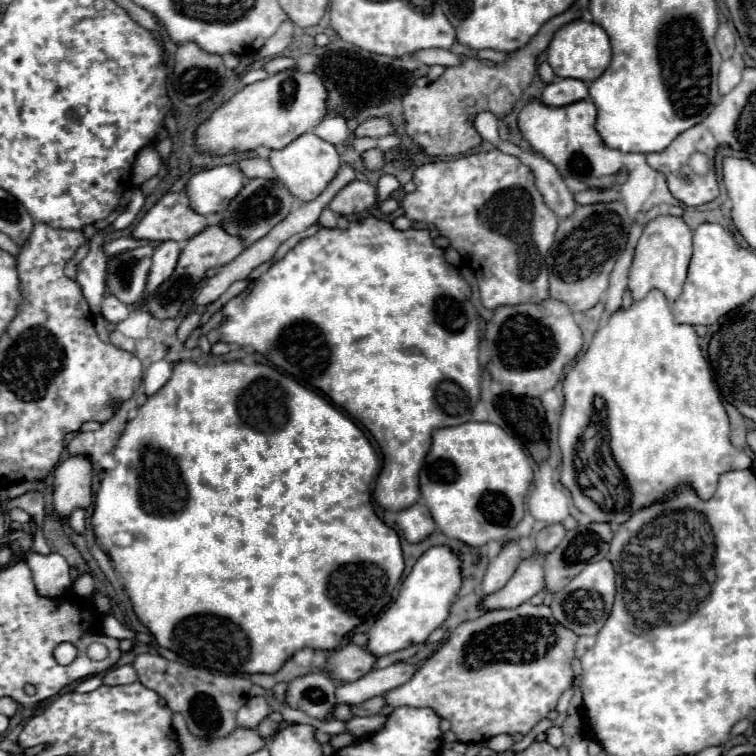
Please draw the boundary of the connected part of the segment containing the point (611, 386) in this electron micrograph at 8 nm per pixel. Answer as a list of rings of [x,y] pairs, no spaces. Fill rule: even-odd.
[[[650,290],[646,298],[606,318],[584,356],[566,374],[564,398],[558,436],[562,448],[560,482],[570,490],[576,508],[588,514],[592,522],[626,522],[632,512],[666,498],[672,488],[684,482],[692,484],[702,498],[710,498],[720,474],[752,466],[752,458],[736,450],[728,440],[728,414],[720,402],[694,326],[674,324],[668,300],[660,290]],[[578,474],[588,474],[592,486],[584,488]]]

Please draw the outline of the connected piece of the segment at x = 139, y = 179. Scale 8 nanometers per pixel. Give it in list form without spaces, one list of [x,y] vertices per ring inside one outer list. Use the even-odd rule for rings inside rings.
[[[152,144],[144,146],[140,152],[138,152],[138,158],[134,162],[134,170],[132,170],[132,182],[134,184],[142,184],[146,182],[148,178],[156,176],[158,174],[158,168],[160,168],[160,154],[156,152],[156,148]]]

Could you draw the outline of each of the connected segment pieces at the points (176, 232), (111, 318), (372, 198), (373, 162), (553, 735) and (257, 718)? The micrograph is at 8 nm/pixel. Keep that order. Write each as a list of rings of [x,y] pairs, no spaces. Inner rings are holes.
[[[186,192],[164,194],[134,228],[134,238],[164,242],[164,240],[188,240],[208,226],[206,216],[196,214],[190,208]]]
[[[112,296],[104,298],[104,302],[102,302],[102,316],[104,316],[108,322],[118,324],[118,322],[122,322],[124,318],[128,318],[128,314],[130,314],[130,308],[124,306],[118,298],[112,298]]]
[[[354,180],[334,196],[334,200],[328,204],[328,208],[336,214],[352,216],[352,214],[368,210],[374,204],[376,204],[376,188],[368,182]]]
[[[368,150],[364,152],[364,164],[370,168],[370,170],[376,170],[376,168],[382,168],[384,164],[384,152],[382,150]]]
[[[552,726],[552,728],[546,732],[546,740],[548,740],[552,746],[556,746],[556,748],[564,746],[564,732],[562,732],[562,728]]]
[[[250,698],[240,710],[238,710],[238,716],[236,716],[236,724],[240,728],[248,728],[248,730],[254,730],[264,718],[268,718],[268,714],[272,712],[270,704],[266,698]]]

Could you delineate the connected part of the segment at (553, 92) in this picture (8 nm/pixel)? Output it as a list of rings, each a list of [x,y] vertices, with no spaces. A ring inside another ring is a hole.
[[[556,78],[544,88],[542,102],[548,106],[566,106],[588,98],[588,86],[576,78]]]

